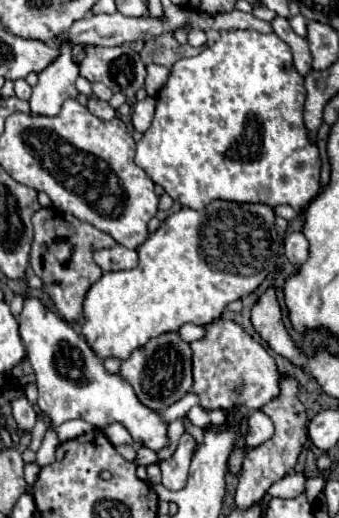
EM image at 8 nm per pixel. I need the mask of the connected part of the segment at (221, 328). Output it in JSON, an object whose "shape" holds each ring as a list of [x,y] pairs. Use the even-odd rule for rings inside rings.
{"shape":[[[217,319],[205,327],[205,337],[191,343],[193,349],[193,391],[201,397],[201,407],[247,407],[261,409],[269,399],[279,395],[281,371],[275,359],[259,345],[251,335],[247,335],[237,323]]]}

